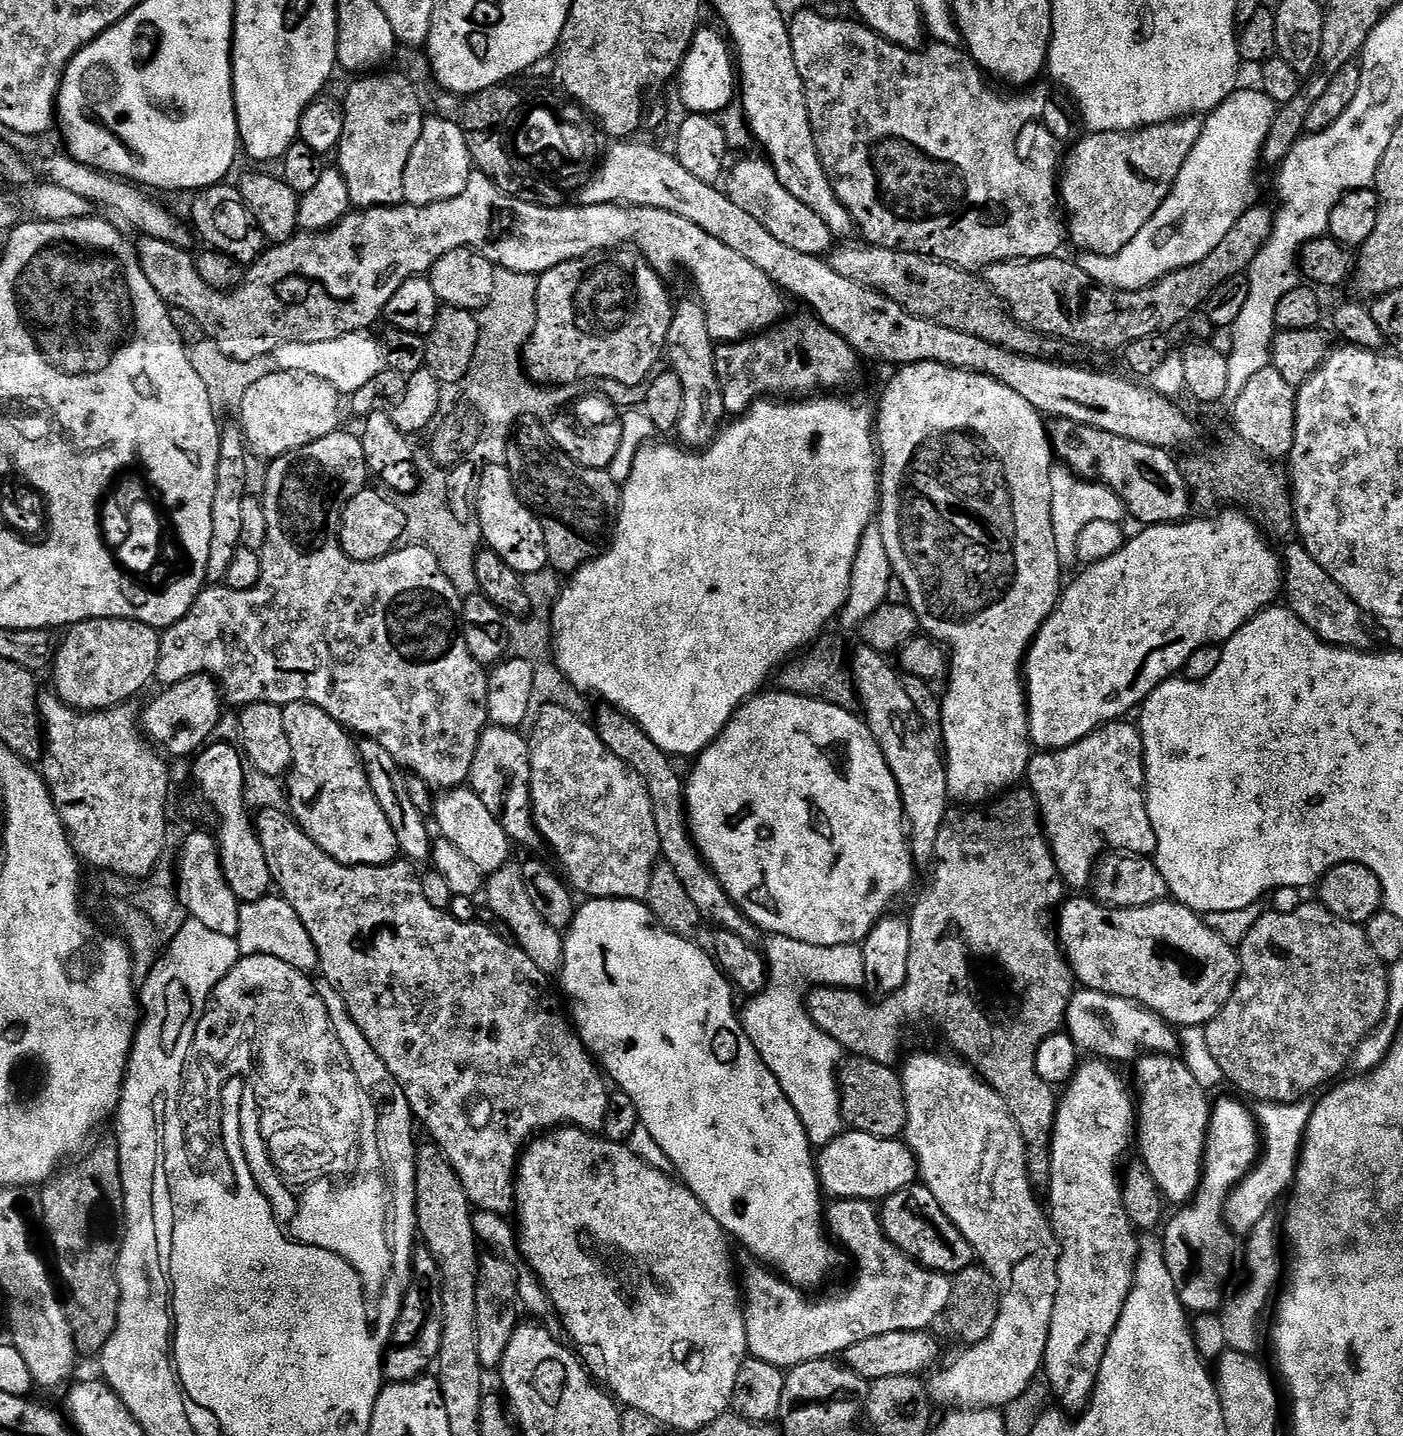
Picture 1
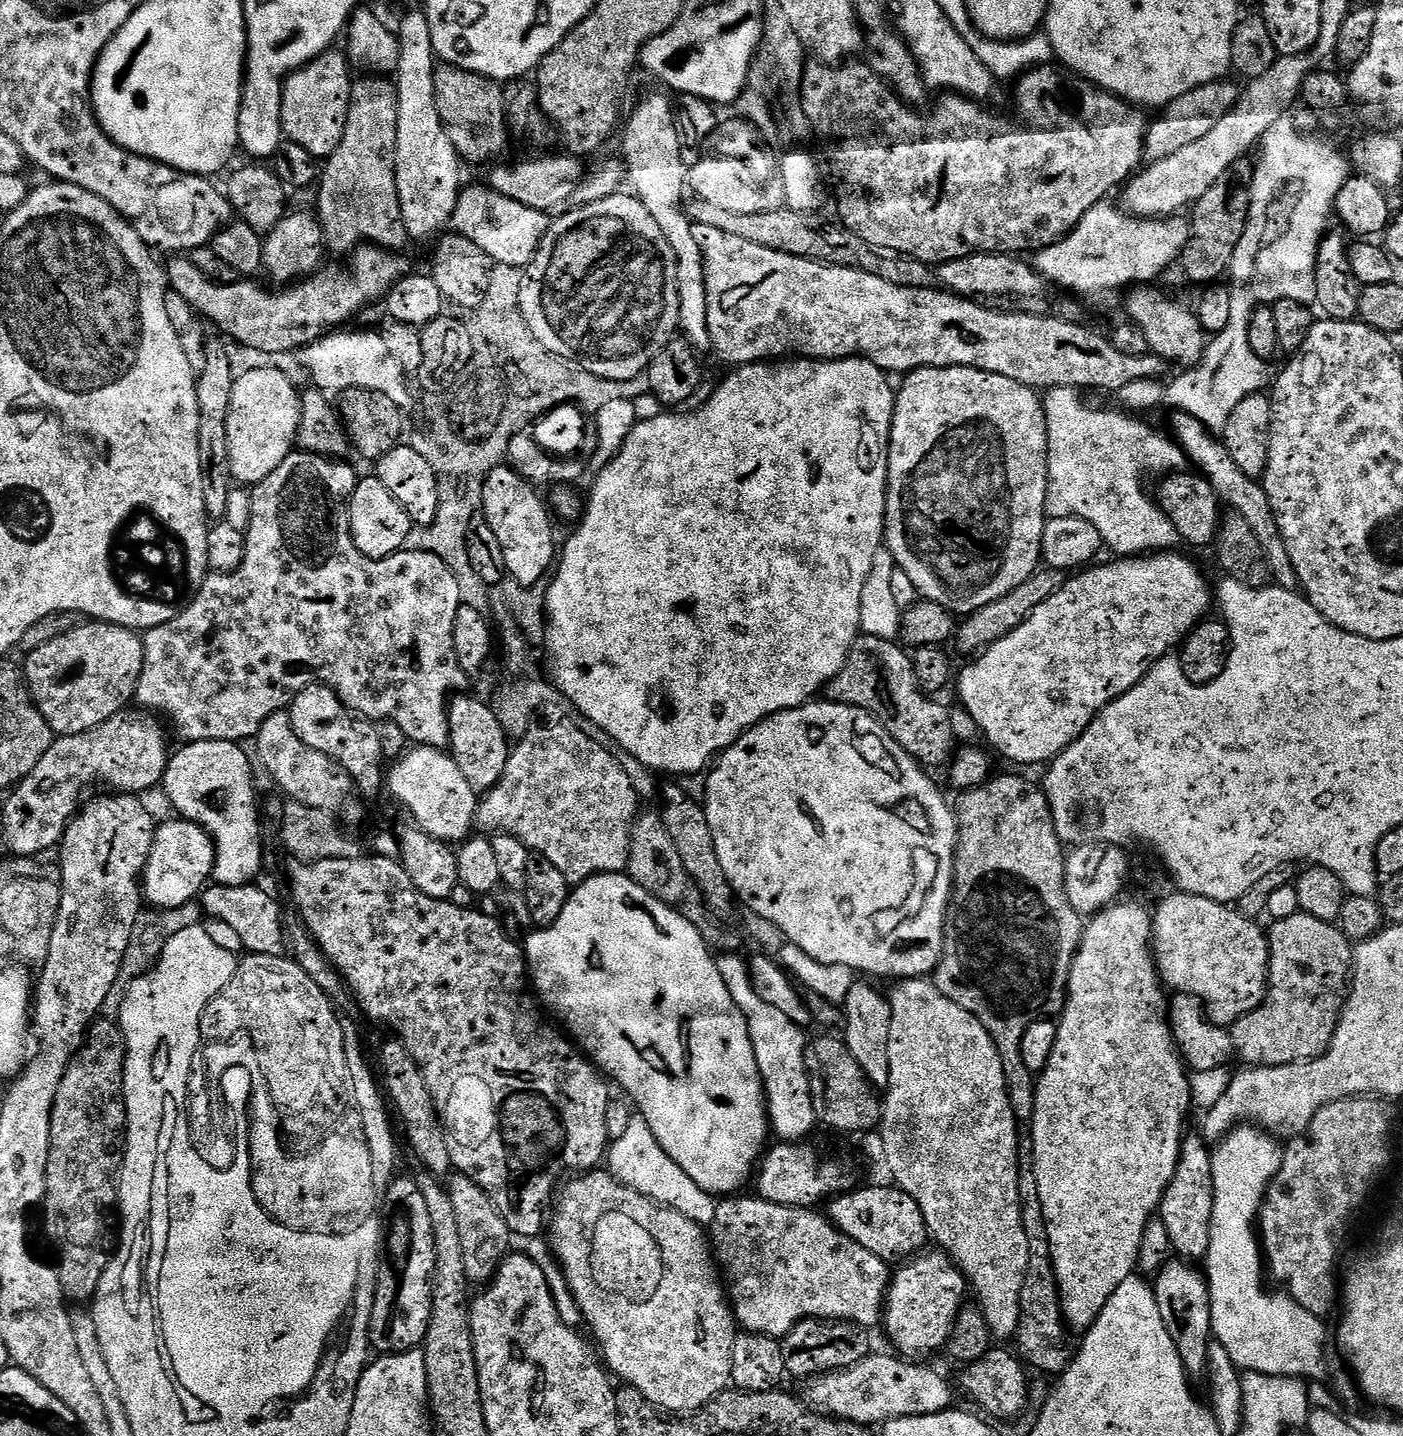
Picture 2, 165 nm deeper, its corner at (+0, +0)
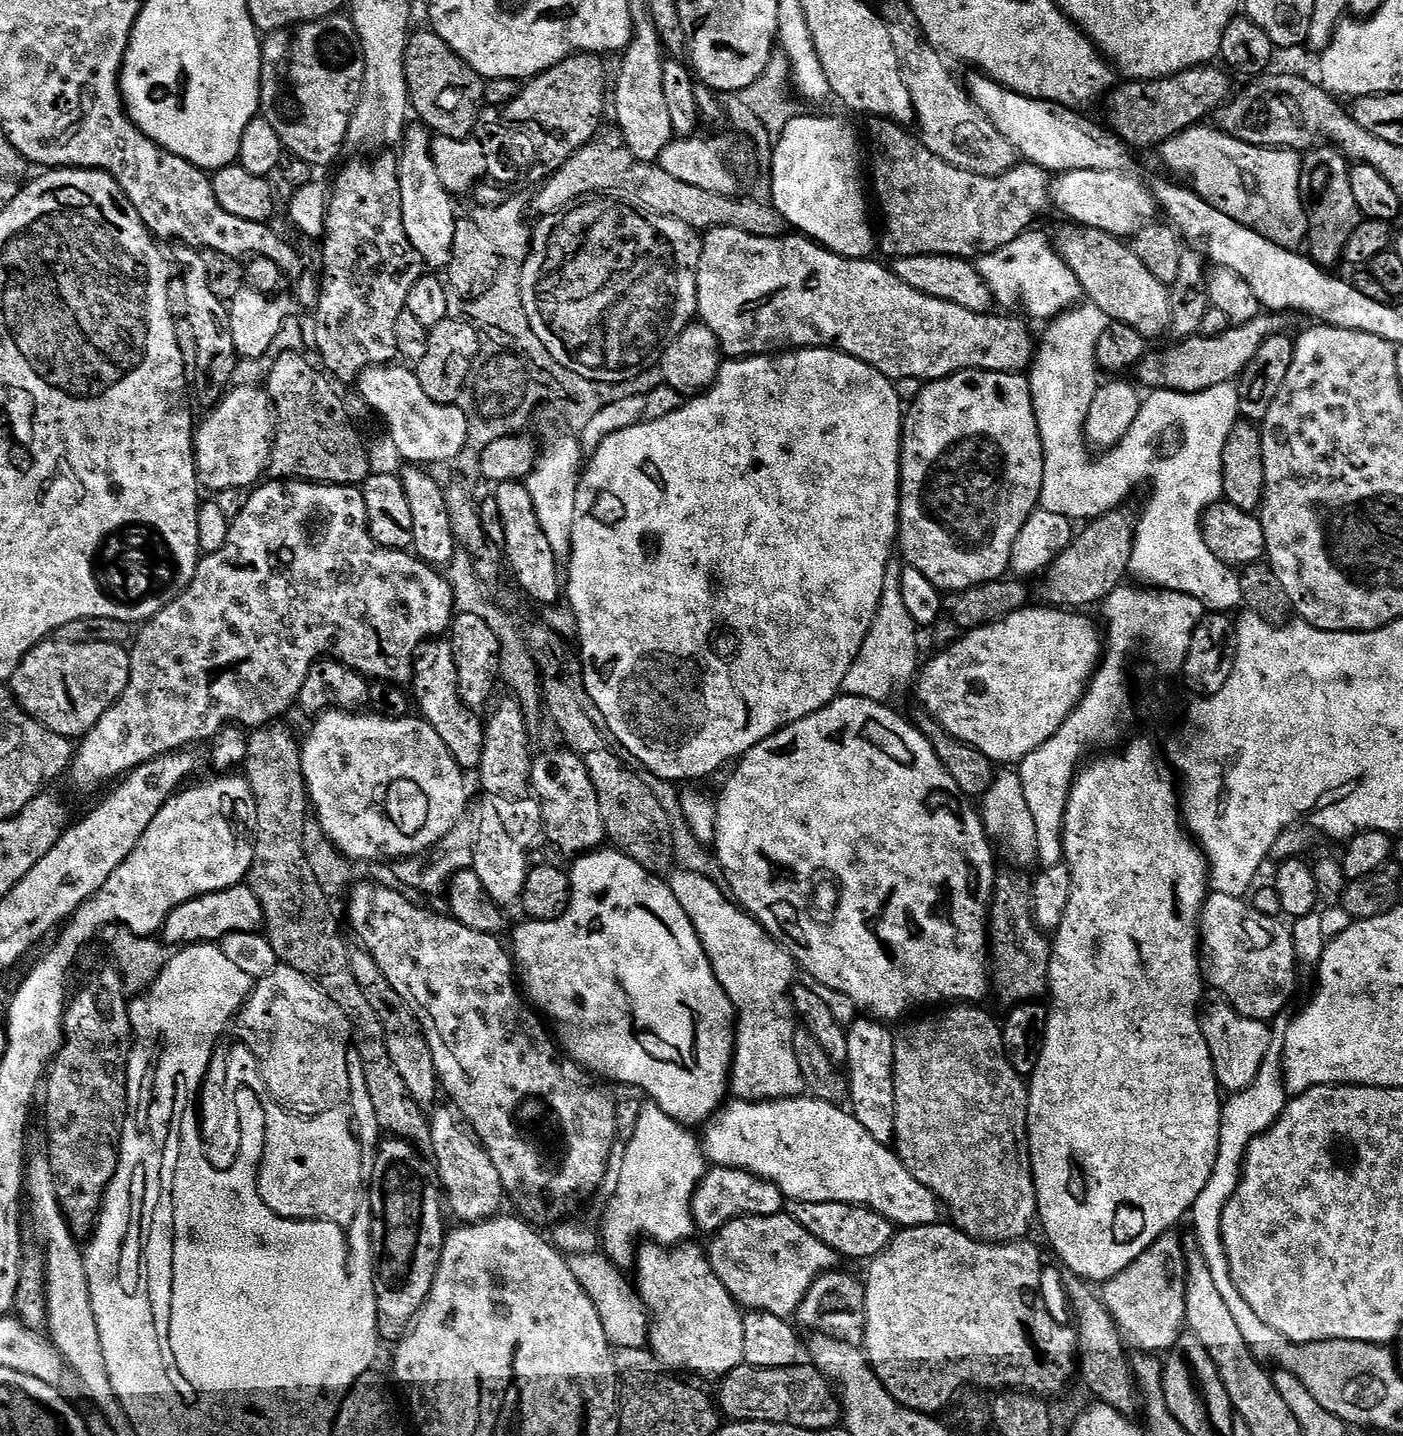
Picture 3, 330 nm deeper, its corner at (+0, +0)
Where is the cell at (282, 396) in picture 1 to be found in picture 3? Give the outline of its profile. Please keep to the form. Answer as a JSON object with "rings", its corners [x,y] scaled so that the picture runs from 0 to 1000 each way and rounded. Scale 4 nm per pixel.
{"rings":[[[182,269],[166,269],[150,286],[147,292],[142,293],[138,299],[138,315],[142,338],[153,344],[164,340],[175,341],[183,338],[186,335],[185,331],[190,328],[195,301],[190,275]]]}

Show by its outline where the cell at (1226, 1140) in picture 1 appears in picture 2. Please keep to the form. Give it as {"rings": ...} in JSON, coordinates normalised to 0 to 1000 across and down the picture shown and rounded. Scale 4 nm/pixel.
{"rings":[[[835,876],[823,890],[824,906],[825,913],[828,914],[828,921],[831,921],[831,926],[834,926],[834,932],[837,932],[837,937],[840,937],[844,953],[850,960],[857,959],[860,956],[860,942],[865,934],[861,889],[856,884],[855,886],[852,883],[855,882],[840,876]]]}

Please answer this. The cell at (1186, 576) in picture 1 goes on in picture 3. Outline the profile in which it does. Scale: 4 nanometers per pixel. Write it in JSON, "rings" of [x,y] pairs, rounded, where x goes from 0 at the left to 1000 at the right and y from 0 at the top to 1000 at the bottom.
{"rings":[[[733,422],[720,428],[717,430],[709,432],[707,435],[688,439],[685,442],[687,443],[685,446],[681,446],[676,451],[671,452],[659,465],[658,463],[655,466],[654,473],[652,474],[652,476],[654,476],[653,482],[656,484],[656,490],[659,492],[658,495],[664,497],[667,503],[671,505],[678,513],[689,517],[693,521],[696,521],[698,524],[703,525],[703,528],[706,528],[707,531],[711,533],[726,533],[727,530],[731,528],[731,525],[740,522],[740,519],[743,519],[743,517],[747,517],[754,510],[757,503],[770,491],[773,481],[778,474],[778,469],[781,467],[785,459],[785,440],[785,438],[783,440],[778,435],[777,430],[770,429],[773,428],[767,425],[759,425],[758,423],[741,423]]]}

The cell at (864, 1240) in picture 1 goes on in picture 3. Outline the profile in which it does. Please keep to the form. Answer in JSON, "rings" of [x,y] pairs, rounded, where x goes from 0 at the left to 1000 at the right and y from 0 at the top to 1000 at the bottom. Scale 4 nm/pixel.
{"rings":[[[561,845],[555,847],[527,847],[517,852],[507,861],[506,868],[504,867],[503,871],[505,878],[507,880],[507,886],[512,888],[512,892],[515,893],[517,898],[520,899],[522,903],[525,905],[528,912],[535,912],[537,914],[548,914],[549,915],[555,915],[560,918],[565,918],[569,914],[570,908],[573,905],[573,903],[577,898],[577,896],[582,891],[586,886],[594,885],[597,882],[597,875],[594,870],[592,870],[592,868],[589,868],[589,865],[583,865],[583,862],[580,862],[580,859],[577,859],[577,857],[574,857],[574,854],[569,854],[569,851],[566,851],[566,848]]]}

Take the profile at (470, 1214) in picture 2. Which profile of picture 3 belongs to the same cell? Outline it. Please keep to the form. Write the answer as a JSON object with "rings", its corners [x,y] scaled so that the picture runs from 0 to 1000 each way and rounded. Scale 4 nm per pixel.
{"rings":[[[309,771],[306,774],[307,807],[311,808],[310,818],[312,820],[316,835],[318,836],[319,843],[320,841],[328,851],[350,850],[359,842],[356,841],[359,840],[359,836],[361,838],[358,820],[355,820],[355,815],[352,813],[349,804],[339,793],[336,786],[334,785],[324,771],[314,771]]]}

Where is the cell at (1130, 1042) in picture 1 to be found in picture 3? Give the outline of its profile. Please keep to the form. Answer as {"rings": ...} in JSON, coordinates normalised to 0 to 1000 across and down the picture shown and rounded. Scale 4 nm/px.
{"rings":[[[867,695],[865,699],[860,699],[854,705],[855,717],[860,723],[860,728],[862,728],[862,737],[865,740],[870,757],[875,762],[888,759],[895,753],[897,745],[900,743],[900,737],[902,736],[902,731],[904,728],[904,714],[900,710],[883,708],[878,700],[872,696]]]}

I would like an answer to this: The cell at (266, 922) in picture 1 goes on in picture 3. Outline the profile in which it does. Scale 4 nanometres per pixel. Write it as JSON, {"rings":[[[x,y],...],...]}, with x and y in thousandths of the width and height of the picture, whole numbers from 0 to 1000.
{"rings":[[[176,615],[168,616],[158,621],[148,621],[145,624],[139,624],[135,628],[130,628],[117,640],[115,655],[120,659],[133,659],[143,656],[156,656],[165,649],[185,649],[188,645],[187,631],[181,625]]]}

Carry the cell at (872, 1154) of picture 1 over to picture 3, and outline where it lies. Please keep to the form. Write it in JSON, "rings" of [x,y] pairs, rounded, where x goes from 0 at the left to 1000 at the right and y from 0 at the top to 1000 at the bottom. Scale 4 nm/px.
{"rings":[[[507,812],[502,817],[493,833],[493,850],[500,859],[510,859],[516,852],[527,847],[555,847],[560,843],[557,829],[552,823],[525,813]]]}

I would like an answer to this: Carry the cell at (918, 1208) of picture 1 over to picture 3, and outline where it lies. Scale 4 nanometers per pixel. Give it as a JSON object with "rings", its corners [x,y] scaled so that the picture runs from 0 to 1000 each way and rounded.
{"rings":[[[565,836],[561,839],[560,844],[566,848],[566,851],[569,851],[569,854],[574,854],[574,857],[577,857],[583,865],[589,865],[589,868],[592,868],[592,870],[594,870],[599,876],[605,875],[607,877],[621,878],[635,865],[637,860],[637,854],[632,847],[611,838]]]}

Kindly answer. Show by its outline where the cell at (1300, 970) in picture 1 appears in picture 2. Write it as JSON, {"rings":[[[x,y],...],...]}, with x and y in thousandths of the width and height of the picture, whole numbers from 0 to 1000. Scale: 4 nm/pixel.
{"rings":[[[926,634],[922,635],[922,638],[915,638],[913,641],[908,641],[907,647],[904,646],[902,649],[904,653],[904,694],[897,701],[897,703],[888,706],[882,713],[878,714],[877,717],[880,735],[882,736],[885,735],[890,740],[887,742],[892,744],[907,744],[908,742],[917,742],[917,741],[930,741],[933,738],[941,737],[949,728],[949,724],[951,723],[952,717],[954,714],[955,707],[958,702],[959,692],[962,688],[962,680],[964,678],[964,655],[962,655],[952,643],[946,643]]]}

